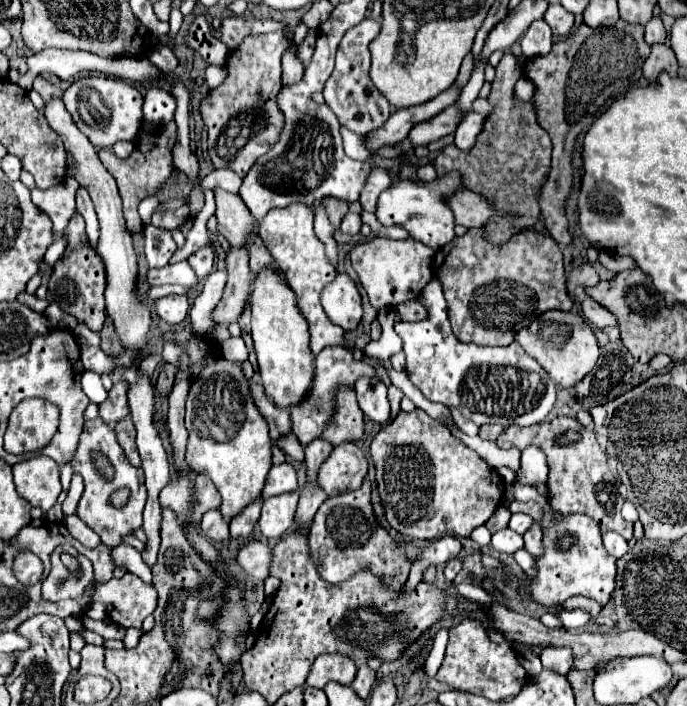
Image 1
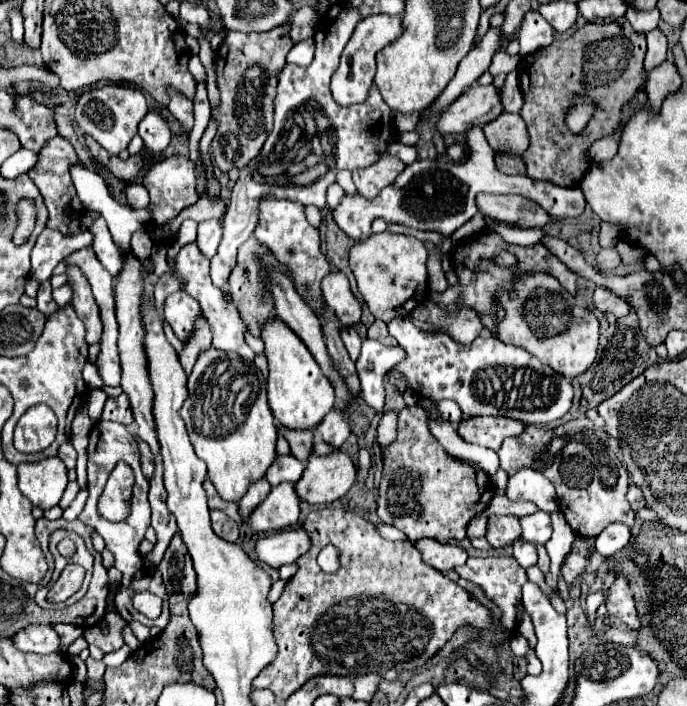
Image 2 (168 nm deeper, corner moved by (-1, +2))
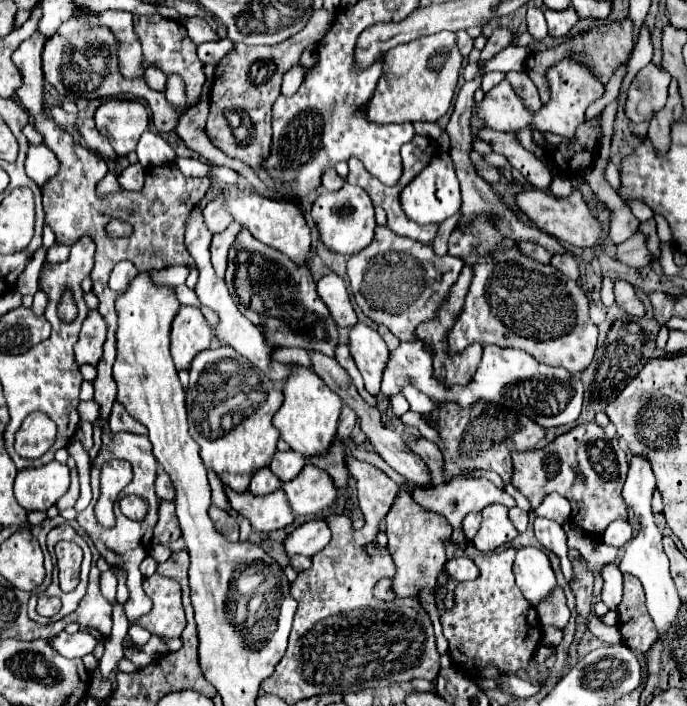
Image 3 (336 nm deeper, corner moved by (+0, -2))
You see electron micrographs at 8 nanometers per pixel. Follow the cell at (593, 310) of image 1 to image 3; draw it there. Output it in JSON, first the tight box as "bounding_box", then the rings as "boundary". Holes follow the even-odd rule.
{"bounding_box":[613,281,645,317],"boundary":[[[617,281],[615,287],[613,287],[613,293],[615,293],[615,303],[629,315],[633,317],[643,317],[645,309],[643,309],[643,303],[637,299],[635,295],[635,289],[627,283],[627,281]]]}

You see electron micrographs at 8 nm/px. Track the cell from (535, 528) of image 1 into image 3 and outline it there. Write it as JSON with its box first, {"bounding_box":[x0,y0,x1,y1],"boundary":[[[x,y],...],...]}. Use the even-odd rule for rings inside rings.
{"bounding_box":[537,585,569,627],"boundary":[[[557,585],[553,589],[553,593],[549,593],[537,607],[537,615],[541,625],[555,625],[555,627],[565,627],[569,621],[569,607],[565,603],[565,593],[563,589]]]}

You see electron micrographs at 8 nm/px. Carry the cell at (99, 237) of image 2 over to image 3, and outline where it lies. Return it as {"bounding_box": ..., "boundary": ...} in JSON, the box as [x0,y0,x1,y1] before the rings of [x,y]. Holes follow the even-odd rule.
{"bounding_box":[109,261,139,291],"boundary":[[[119,261],[111,273],[111,279],[109,279],[109,287],[113,291],[123,291],[127,289],[127,285],[131,283],[131,279],[135,279],[139,271],[135,269],[135,265],[131,261]]]}

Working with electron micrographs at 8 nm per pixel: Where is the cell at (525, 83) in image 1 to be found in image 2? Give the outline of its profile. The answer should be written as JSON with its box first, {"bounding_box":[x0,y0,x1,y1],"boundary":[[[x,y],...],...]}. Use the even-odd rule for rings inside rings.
{"bounding_box":[483,113,530,157],"boundary":[[[502,113],[492,123],[486,124],[483,131],[487,141],[492,143],[494,149],[500,149],[500,153],[522,157],[530,145],[527,127],[520,114]]]}

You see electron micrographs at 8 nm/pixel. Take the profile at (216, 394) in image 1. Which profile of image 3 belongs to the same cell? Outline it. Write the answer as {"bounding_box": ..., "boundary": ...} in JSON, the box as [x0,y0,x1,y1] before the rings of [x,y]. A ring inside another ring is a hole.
{"bounding_box":[189,347,283,495],"boundary":[[[231,347],[201,351],[191,361],[189,373],[189,433],[199,445],[199,455],[205,467],[217,473],[223,487],[237,493],[249,489],[253,495],[267,495],[279,489],[281,481],[271,473],[269,463],[277,451],[275,445],[279,439],[279,431],[273,427],[271,417],[283,403],[281,389],[271,383],[261,369],[255,369],[255,365],[251,365]]]}

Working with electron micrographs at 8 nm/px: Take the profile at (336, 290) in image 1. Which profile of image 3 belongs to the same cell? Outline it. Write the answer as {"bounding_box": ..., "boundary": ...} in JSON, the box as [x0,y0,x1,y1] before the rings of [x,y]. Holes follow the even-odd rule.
{"bounding_box":[317,273,357,329],"boundary":[[[329,273],[329,275],[321,277],[317,281],[317,293],[323,299],[323,303],[329,307],[329,313],[339,327],[349,329],[357,323],[357,315],[351,307],[345,281],[339,275]]]}

